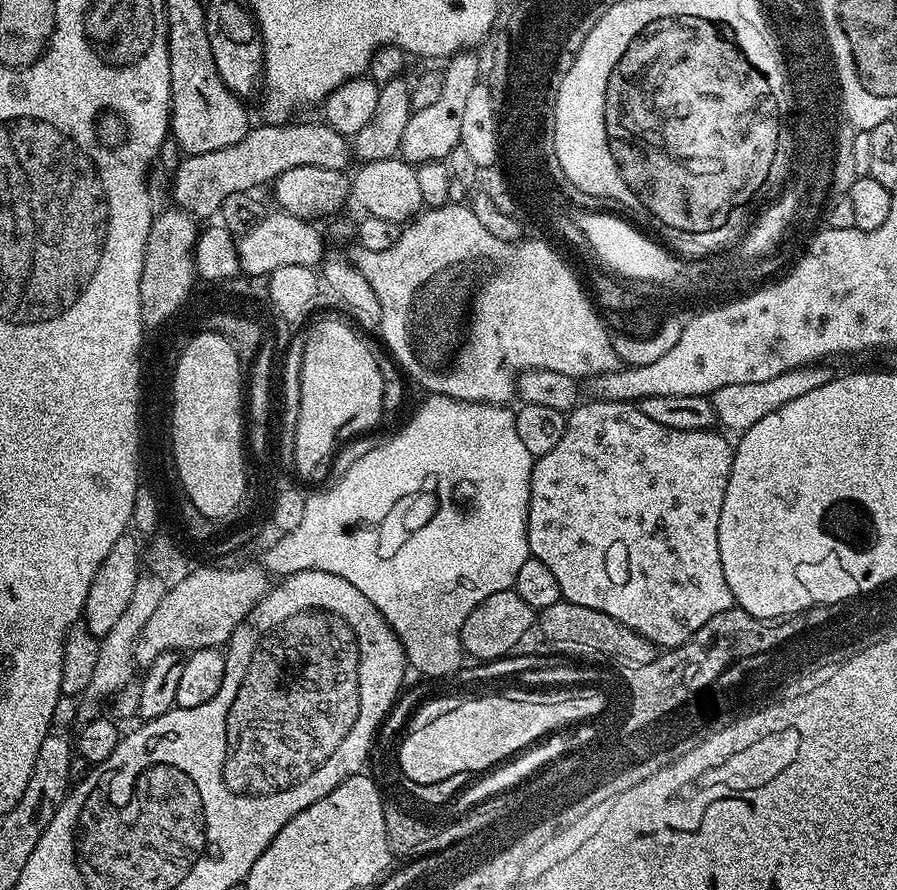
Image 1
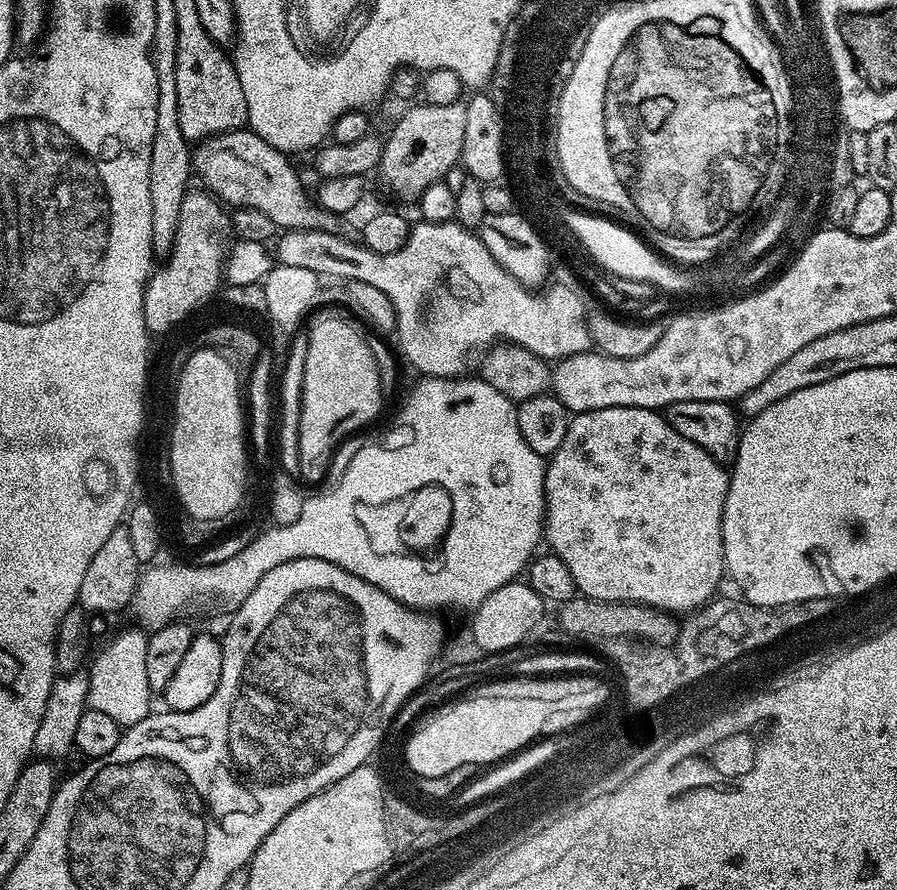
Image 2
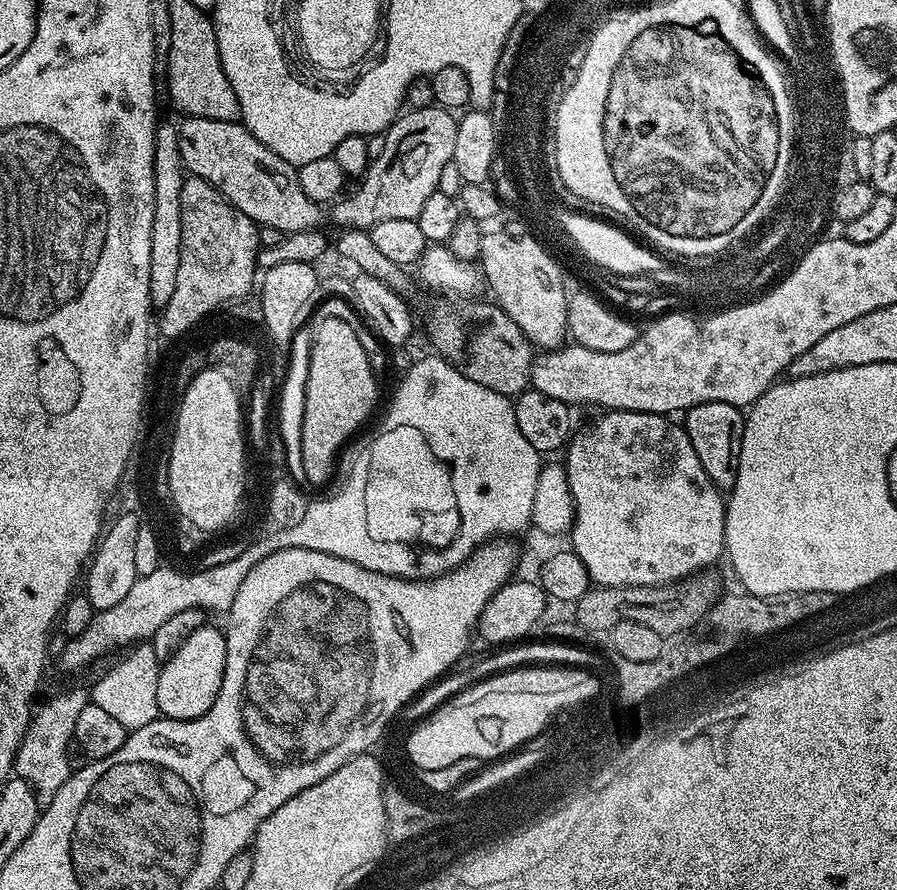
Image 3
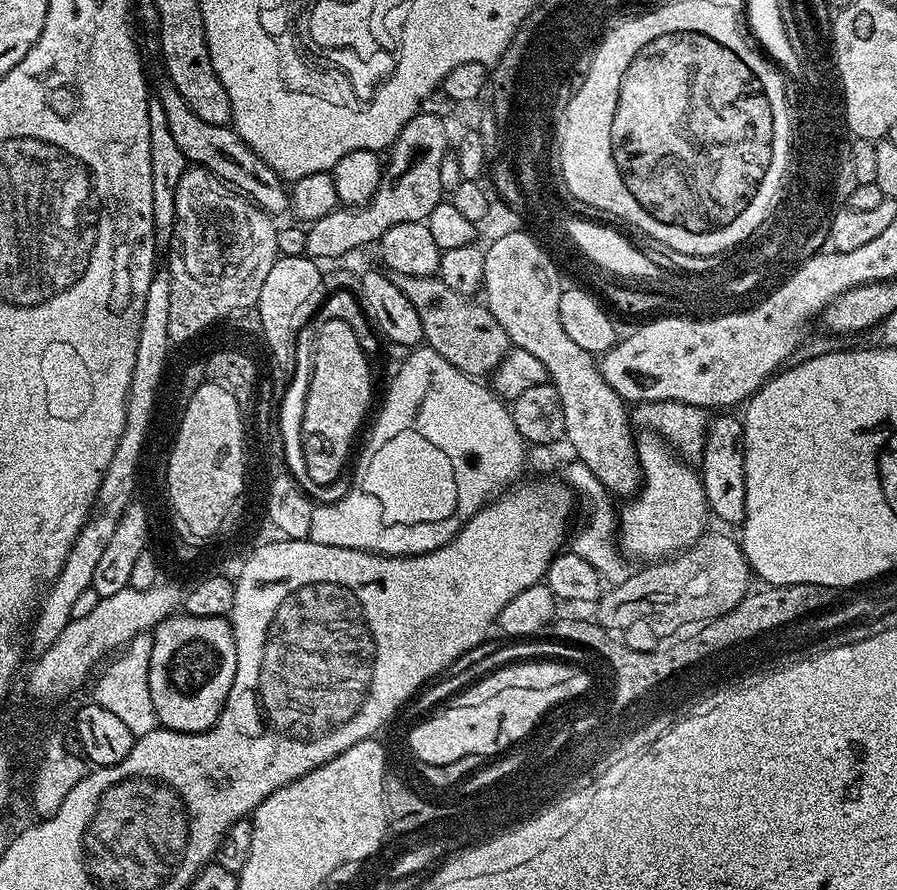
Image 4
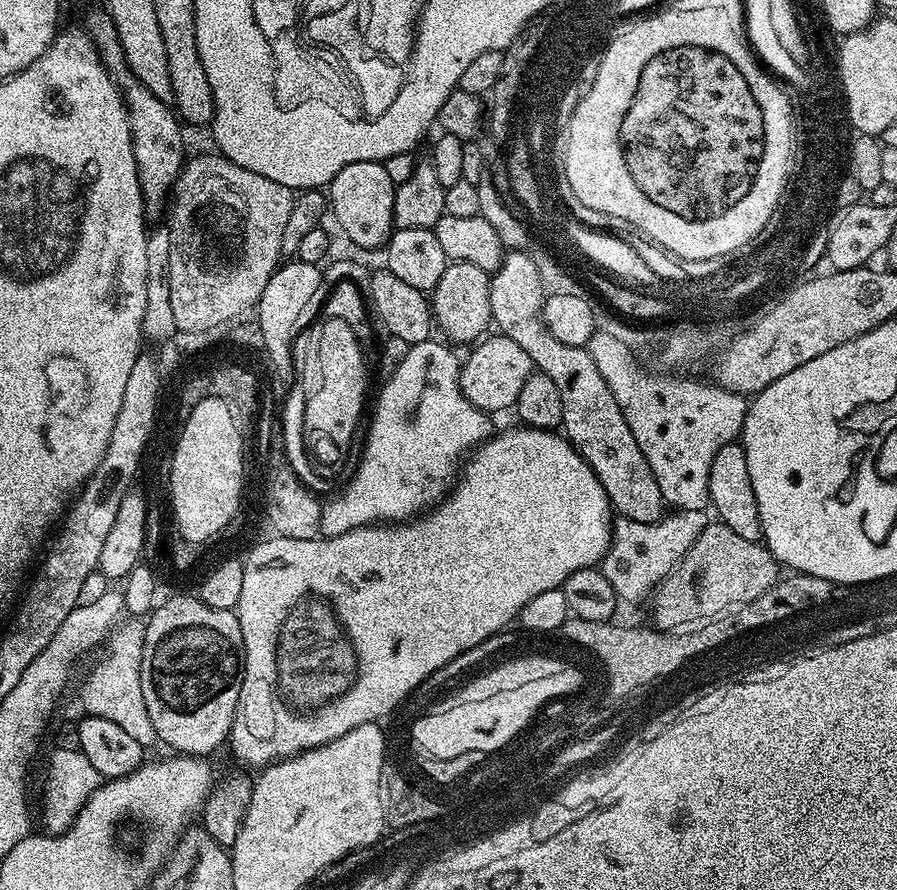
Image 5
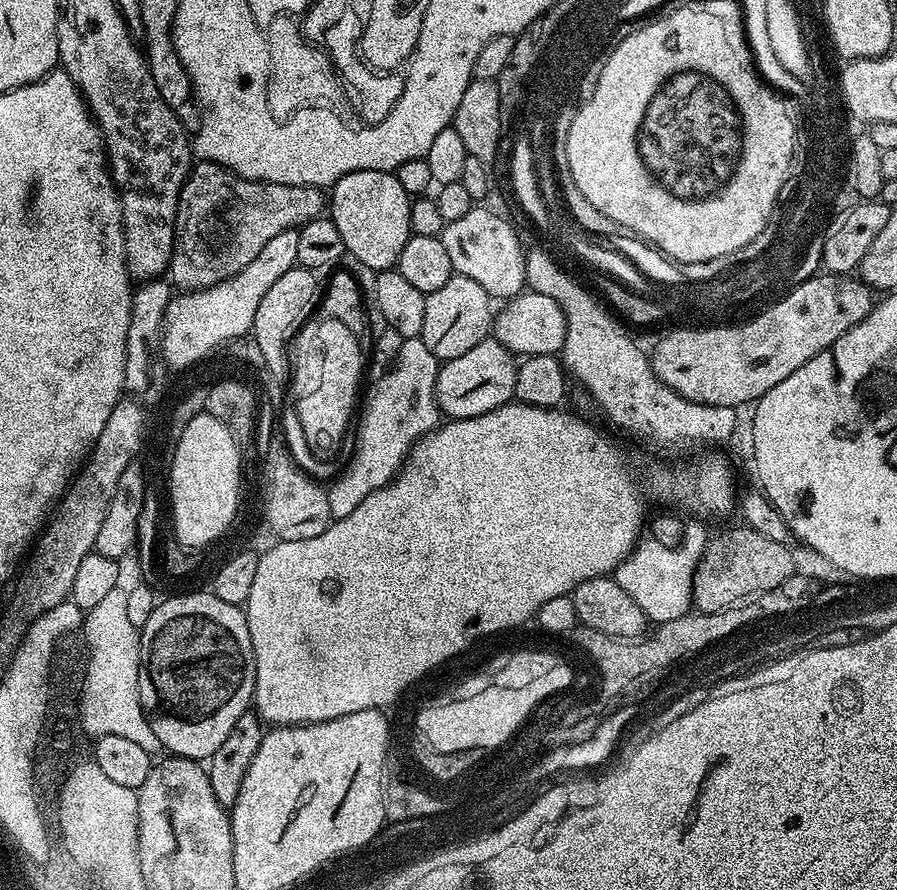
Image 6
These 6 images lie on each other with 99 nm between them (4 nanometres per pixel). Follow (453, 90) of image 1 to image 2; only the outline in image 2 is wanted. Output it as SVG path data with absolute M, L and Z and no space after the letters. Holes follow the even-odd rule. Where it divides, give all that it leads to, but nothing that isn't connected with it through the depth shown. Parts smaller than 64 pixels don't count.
M457 102L450 106L417 103L384 140L378 173L380 180L396 196L404 200L419 201L430 185L443 181L444 175L460 164L462 133L466 130L466 110Z

